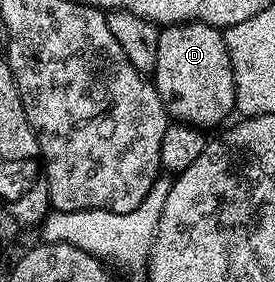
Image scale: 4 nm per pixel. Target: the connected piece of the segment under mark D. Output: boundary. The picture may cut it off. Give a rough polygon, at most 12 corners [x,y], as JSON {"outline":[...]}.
{"outline":[[161,28],[151,74],[174,121],[209,130],[237,107],[222,29]]}

